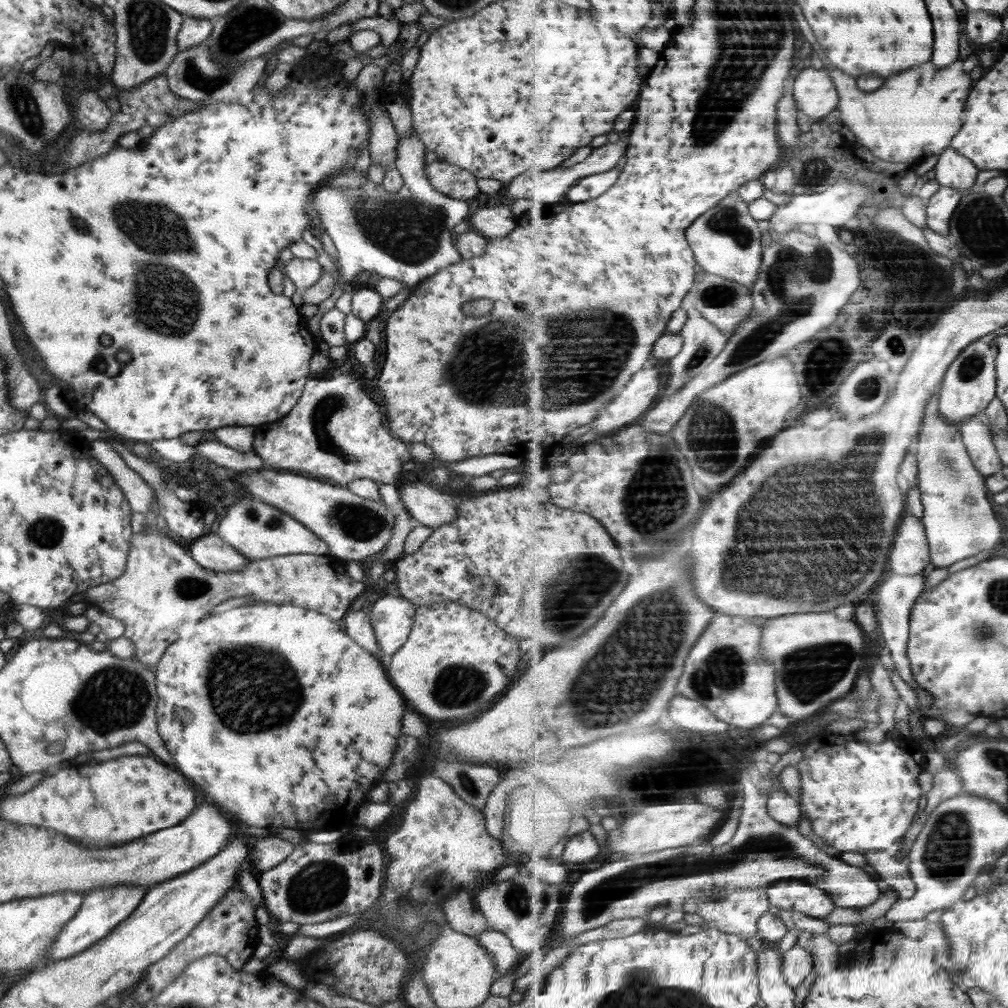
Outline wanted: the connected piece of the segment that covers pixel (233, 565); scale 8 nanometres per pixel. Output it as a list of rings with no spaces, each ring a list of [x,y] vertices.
[[[207,532],[200,538],[195,539],[190,546],[190,553],[195,562],[216,572],[228,573],[229,571],[243,570],[250,561],[240,555],[236,548],[228,545],[217,534]]]

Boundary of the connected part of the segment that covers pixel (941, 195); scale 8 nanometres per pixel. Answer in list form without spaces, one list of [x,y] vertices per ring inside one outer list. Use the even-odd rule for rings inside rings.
[[[941,187],[929,200],[928,224],[944,236],[951,236],[951,223],[965,195],[960,189]]]

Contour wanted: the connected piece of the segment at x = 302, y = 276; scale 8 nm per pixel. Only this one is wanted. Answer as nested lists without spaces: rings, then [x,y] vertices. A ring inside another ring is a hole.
[[[294,257],[290,261],[285,262],[285,268],[288,278],[296,285],[296,292],[292,296],[292,303],[296,307],[300,307],[303,304],[302,293],[315,282],[318,282],[323,267],[317,260]]]

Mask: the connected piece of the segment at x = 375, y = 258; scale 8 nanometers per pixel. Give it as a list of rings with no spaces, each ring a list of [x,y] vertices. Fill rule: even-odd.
[[[414,128],[410,135],[407,139],[399,140],[397,165],[404,186],[398,192],[392,194],[384,190],[383,184],[373,183],[367,178],[367,174],[362,174],[352,165],[338,170],[336,178],[332,178],[330,182],[322,182],[322,188],[314,192],[309,206],[318,211],[320,218],[317,223],[323,228],[324,233],[328,233],[337,248],[337,270],[344,282],[352,282],[362,270],[369,270],[384,278],[400,280],[406,288],[412,290],[417,283],[463,259],[456,249],[453,228],[469,218],[470,206],[467,201],[450,198],[432,187],[424,173],[429,156],[422,142],[415,136]]]

